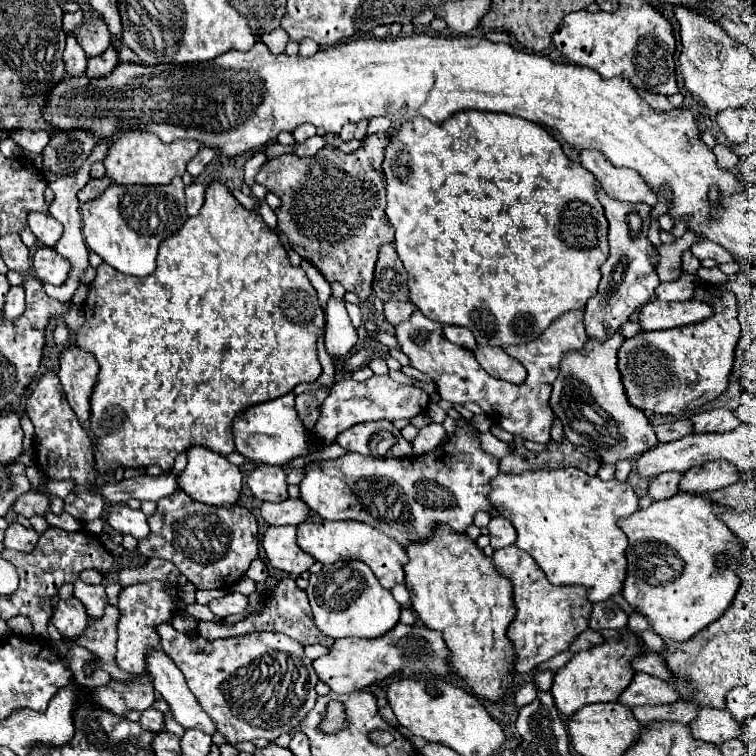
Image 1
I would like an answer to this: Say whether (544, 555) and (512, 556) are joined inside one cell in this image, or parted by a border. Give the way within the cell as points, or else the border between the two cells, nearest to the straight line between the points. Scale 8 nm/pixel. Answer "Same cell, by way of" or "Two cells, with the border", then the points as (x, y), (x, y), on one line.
Two cells, with the border (515, 545), (520, 550), (530, 554), (536, 561), (536, 564), (544, 571), (546, 578), (555, 587), (583, 587), (586, 598), (593, 603)

